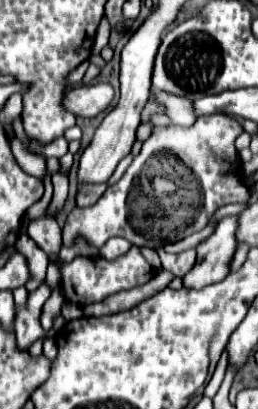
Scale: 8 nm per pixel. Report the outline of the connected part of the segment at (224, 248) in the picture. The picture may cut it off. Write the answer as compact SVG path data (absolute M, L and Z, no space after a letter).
M228 216L208 240L196 246L196 266L182 278L182 288L200 290L208 284L220 282L230 272L228 262L236 250L236 226L236 216Z

